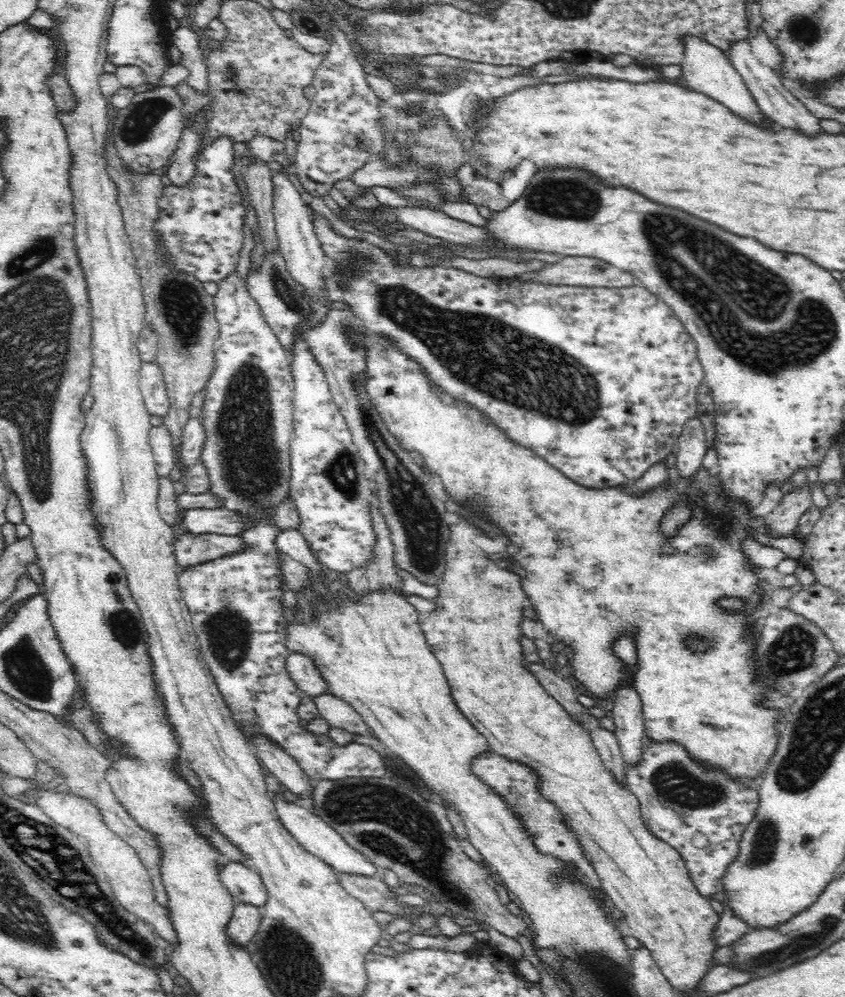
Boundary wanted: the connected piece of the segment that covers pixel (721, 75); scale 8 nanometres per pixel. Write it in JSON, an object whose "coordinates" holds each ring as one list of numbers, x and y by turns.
{"coordinates":[[682,34,679,36,679,44,682,44,682,55,684,59,682,70,684,76,680,80,671,80,670,84,684,84,684,88,688,86,690,90,702,92,718,102,722,102,726,108,730,108,734,114,752,120,752,122,762,122,764,116,760,118,760,108,755,102,755,98,750,93,750,90,744,84,744,79,736,72,736,67,730,62,726,53,722,52,713,43,704,42,701,38,696,38,693,34]]}

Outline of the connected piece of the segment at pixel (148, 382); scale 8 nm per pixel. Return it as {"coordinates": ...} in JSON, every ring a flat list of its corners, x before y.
{"coordinates":[[142,362,138,372,140,392,150,414,164,418,170,410,171,399,163,379,161,368,156,362]]}

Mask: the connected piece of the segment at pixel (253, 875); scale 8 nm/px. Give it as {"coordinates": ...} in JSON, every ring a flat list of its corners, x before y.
{"coordinates":[[229,861,220,870,220,880,238,902,262,907,267,901,267,890,260,875,242,863]]}

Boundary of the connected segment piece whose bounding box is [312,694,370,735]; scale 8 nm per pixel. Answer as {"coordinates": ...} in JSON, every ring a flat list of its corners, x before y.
{"coordinates":[[332,694,312,697,312,700,318,707,318,716,327,720,332,727,341,728,357,735,370,735,370,727,362,715,346,701,338,699]]}

